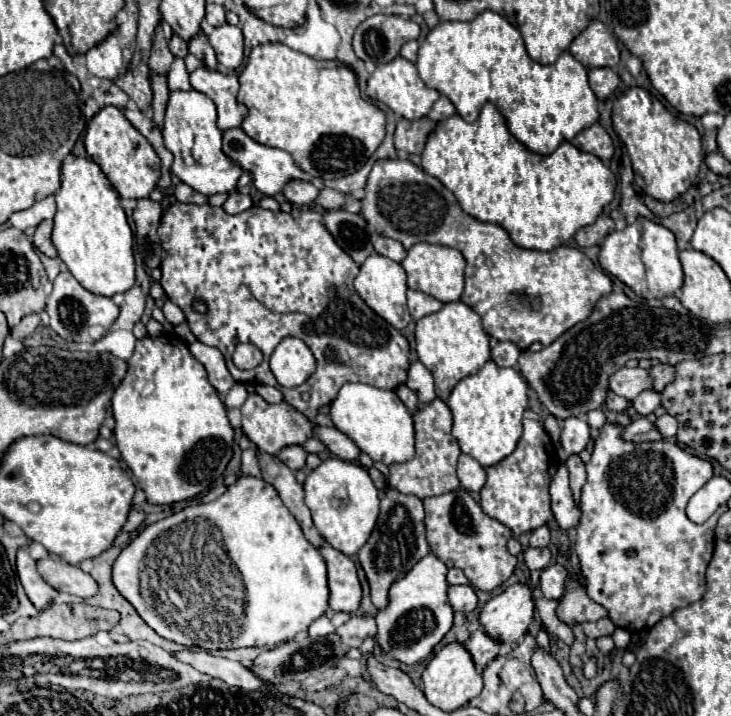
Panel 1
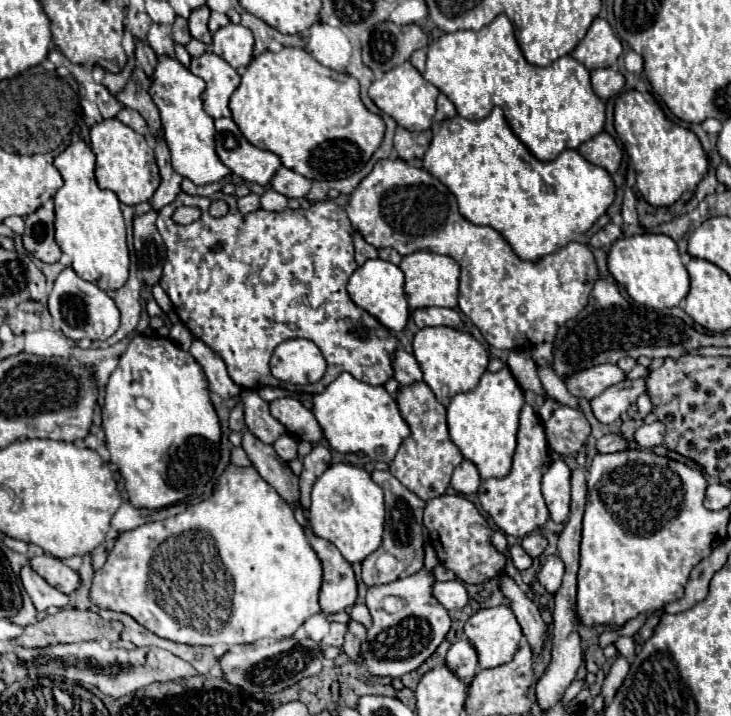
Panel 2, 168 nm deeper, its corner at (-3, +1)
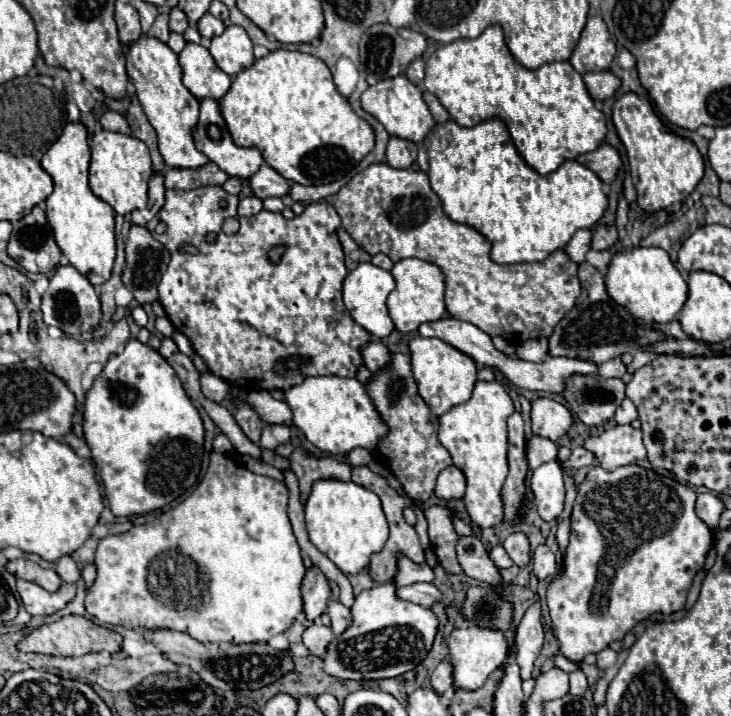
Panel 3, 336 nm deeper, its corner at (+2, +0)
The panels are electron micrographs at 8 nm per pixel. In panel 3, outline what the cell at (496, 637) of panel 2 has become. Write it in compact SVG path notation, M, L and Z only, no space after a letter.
M479 625L455 629L449 637L449 657L455 667L455 673L453 673L455 687L469 689L469 691L479 689L487 681L487 677L503 665L507 651L509 651L509 641L505 637L505 631L501 629L487 629Z

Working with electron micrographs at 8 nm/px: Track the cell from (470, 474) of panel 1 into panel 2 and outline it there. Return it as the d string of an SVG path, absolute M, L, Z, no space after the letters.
M462 460L462 464L454 468L450 486L458 494L474 494L478 490L478 486L480 486L480 476L478 476L476 466L472 462L468 462L468 460Z

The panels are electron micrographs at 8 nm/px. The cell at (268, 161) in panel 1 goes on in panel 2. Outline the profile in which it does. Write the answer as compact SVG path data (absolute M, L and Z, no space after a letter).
M222 118L214 122L216 134L216 154L232 170L232 174L268 186L270 178L282 166L280 158L268 150L252 146L234 124L232 118Z

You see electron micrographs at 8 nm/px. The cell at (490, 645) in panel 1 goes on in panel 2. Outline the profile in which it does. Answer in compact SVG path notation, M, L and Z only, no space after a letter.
M466 638L452 644L446 654L446 668L450 668L450 672L454 672L466 684L470 684L470 680L476 676L478 656Z

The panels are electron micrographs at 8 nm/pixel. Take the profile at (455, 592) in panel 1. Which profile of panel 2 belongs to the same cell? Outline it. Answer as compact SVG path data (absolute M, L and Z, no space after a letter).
M450 580L450 582L436 582L434 588L434 598L446 608L446 610L460 610L468 604L468 592L460 580Z

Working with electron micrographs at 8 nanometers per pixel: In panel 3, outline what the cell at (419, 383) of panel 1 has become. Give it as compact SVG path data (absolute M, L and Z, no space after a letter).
M371 341L363 349L363 357L365 357L367 369L373 371L373 373L389 367L389 363L391 363L391 351L381 341Z

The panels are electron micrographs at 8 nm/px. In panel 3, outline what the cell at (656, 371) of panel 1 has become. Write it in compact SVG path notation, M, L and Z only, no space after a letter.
M577 375L577 377L571 377L567 381L567 389L565 389L563 397L567 399L567 405L571 407L575 417L579 417L589 427L597 427L597 425L609 421L615 415L615 409L625 399L625 383L621 379L605 379L605 377L595 377L595 375Z

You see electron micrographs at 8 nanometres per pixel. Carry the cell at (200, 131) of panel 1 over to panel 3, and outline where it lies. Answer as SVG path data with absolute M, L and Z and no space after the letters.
M141 35L137 43L131 45L127 55L127 75L133 79L135 93L149 117L153 129L157 131L159 151L169 169L201 169L209 163L209 159L197 151L193 133L199 121L199 101L189 93L183 85L183 69L179 65L177 53L173 53L159 39Z

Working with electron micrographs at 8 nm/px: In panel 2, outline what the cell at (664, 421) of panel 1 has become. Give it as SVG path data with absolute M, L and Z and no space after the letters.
M654 422L650 426L640 426L636 432L634 432L634 438L632 438L640 448L656 448L656 446L662 446L662 440L664 440L664 426L660 422Z

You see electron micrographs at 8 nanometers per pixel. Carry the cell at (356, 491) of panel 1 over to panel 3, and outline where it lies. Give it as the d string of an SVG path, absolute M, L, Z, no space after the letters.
M315 481L305 503L305 519L311 543L321 553L325 553L345 575L365 569L371 553L381 551L389 535L379 497L353 481Z

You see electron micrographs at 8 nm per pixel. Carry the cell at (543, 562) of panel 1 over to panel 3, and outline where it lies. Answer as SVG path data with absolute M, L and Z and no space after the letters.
M503 545L493 547L493 549L489 551L489 557L491 557L491 559L493 559L493 563L495 563L497 567L501 567L501 569L507 569L507 567L511 567L511 565L513 565L513 559L507 555L507 551L503 549Z

